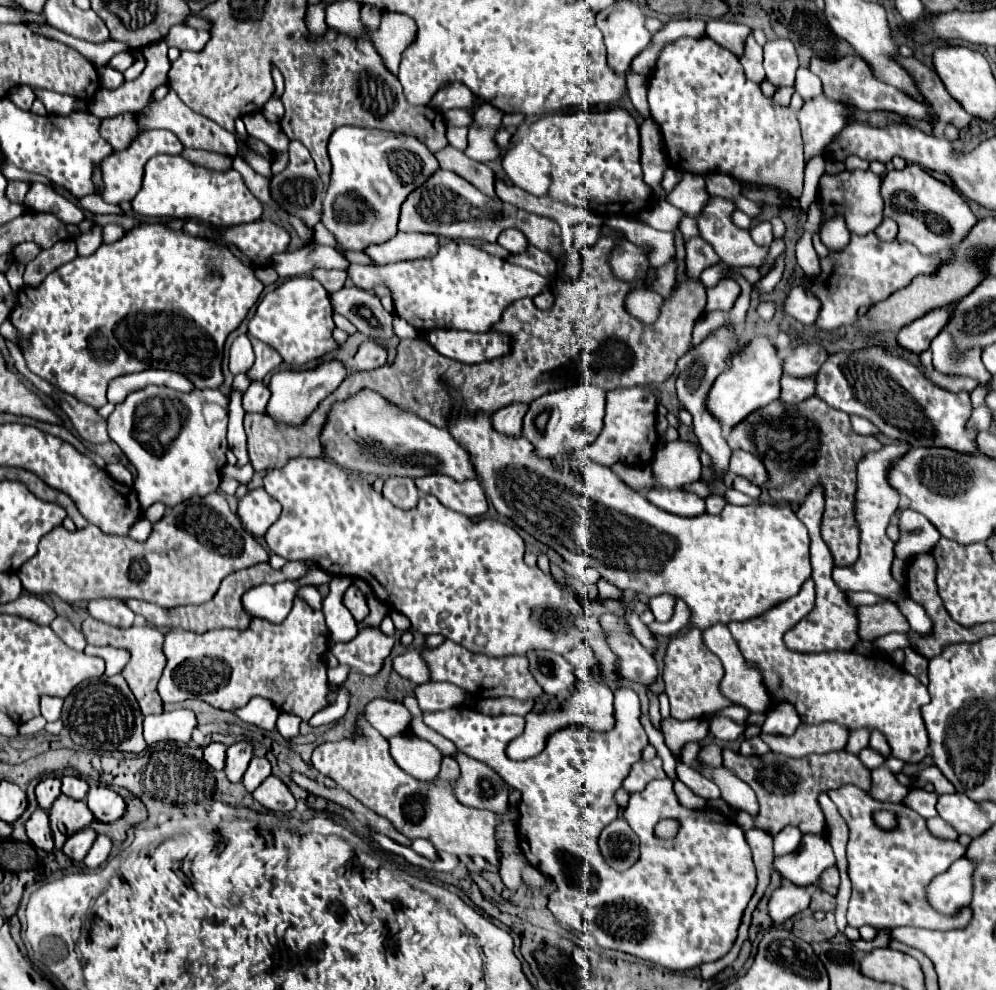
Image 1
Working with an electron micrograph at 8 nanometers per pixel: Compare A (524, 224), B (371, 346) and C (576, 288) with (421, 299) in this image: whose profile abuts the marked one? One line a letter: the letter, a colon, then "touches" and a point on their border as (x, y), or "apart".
A: touches (461, 238)
B: apart
C: touches (507, 307)

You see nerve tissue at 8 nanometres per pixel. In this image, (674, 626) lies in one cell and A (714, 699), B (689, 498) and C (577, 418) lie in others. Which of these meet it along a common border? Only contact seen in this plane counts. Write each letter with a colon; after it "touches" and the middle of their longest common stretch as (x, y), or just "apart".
A: touches (679, 631)
B: apart
C: apart

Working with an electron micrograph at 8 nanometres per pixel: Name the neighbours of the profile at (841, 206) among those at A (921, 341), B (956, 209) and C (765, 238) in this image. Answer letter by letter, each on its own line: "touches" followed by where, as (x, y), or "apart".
A: apart
B: touches (882, 196)
C: apart

